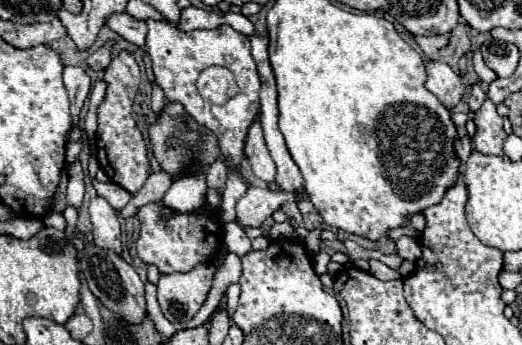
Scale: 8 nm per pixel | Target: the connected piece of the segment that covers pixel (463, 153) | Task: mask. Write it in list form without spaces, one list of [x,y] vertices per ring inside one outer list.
[[[486,98],[482,108],[474,116],[476,120],[476,134],[455,141],[454,148],[460,162],[466,162],[471,152],[477,150],[480,154],[494,154],[502,156],[504,154],[504,140],[506,132],[502,128],[502,118],[496,112],[496,104]]]

